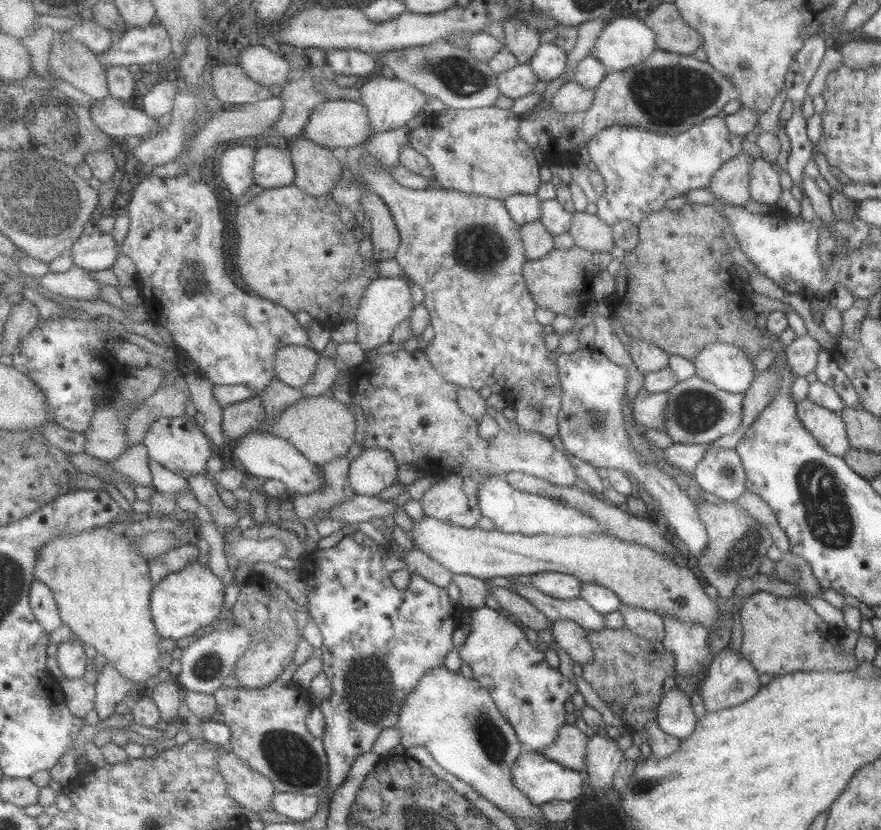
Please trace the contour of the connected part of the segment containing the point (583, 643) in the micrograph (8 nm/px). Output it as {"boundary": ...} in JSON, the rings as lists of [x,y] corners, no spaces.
{"boundary":[[[566,619],[554,623],[552,630],[556,642],[571,655],[575,663],[579,663],[584,668],[592,663],[594,650],[592,650],[592,642],[589,640],[589,631],[586,628],[576,621]]]}

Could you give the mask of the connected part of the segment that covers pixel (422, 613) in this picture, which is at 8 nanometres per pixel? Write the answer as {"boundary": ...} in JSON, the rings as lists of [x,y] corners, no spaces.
{"boundary":[[[356,531],[350,535],[346,535],[336,546],[326,549],[314,550],[310,562],[308,562],[308,570],[312,570],[312,576],[315,576],[316,584],[310,584],[310,592],[308,592],[308,600],[310,600],[310,613],[317,621],[319,628],[323,631],[325,645],[322,649],[324,654],[324,669],[326,674],[333,684],[333,693],[330,698],[321,703],[321,707],[327,718],[328,730],[324,738],[327,751],[329,752],[329,761],[331,762],[331,782],[329,783],[328,796],[330,802],[333,800],[335,792],[347,781],[349,774],[355,762],[364,754],[374,751],[374,744],[380,738],[380,734],[388,728],[398,728],[401,721],[401,716],[407,704],[408,697],[411,696],[414,690],[419,688],[420,682],[432,671],[446,667],[446,660],[450,656],[450,652],[456,649],[454,642],[454,634],[456,630],[462,626],[462,623],[467,621],[469,609],[466,608],[459,600],[456,601],[450,596],[450,590],[437,586],[436,583],[428,580],[424,575],[412,573],[412,581],[409,588],[400,591],[400,588],[394,584],[394,572],[407,568],[407,562],[401,559],[398,554],[392,551],[390,544],[380,544],[374,538],[370,538],[364,532]]]}

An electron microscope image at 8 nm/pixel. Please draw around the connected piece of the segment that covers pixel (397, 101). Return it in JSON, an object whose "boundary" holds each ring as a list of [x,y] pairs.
{"boundary":[[[375,75],[373,78],[362,82],[360,89],[364,95],[364,106],[368,108],[368,116],[372,122],[372,132],[370,137],[380,134],[380,132],[398,130],[407,126],[408,122],[415,116],[424,113],[424,106],[431,99],[429,94],[414,86],[411,82],[405,81],[400,77],[386,78],[384,75]]]}

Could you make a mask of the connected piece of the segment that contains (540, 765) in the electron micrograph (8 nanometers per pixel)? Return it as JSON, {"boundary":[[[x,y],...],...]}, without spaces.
{"boundary":[[[526,749],[515,764],[515,781],[517,785],[537,804],[543,805],[553,800],[576,800],[584,794],[584,778],[587,774],[564,766],[542,752]]]}

